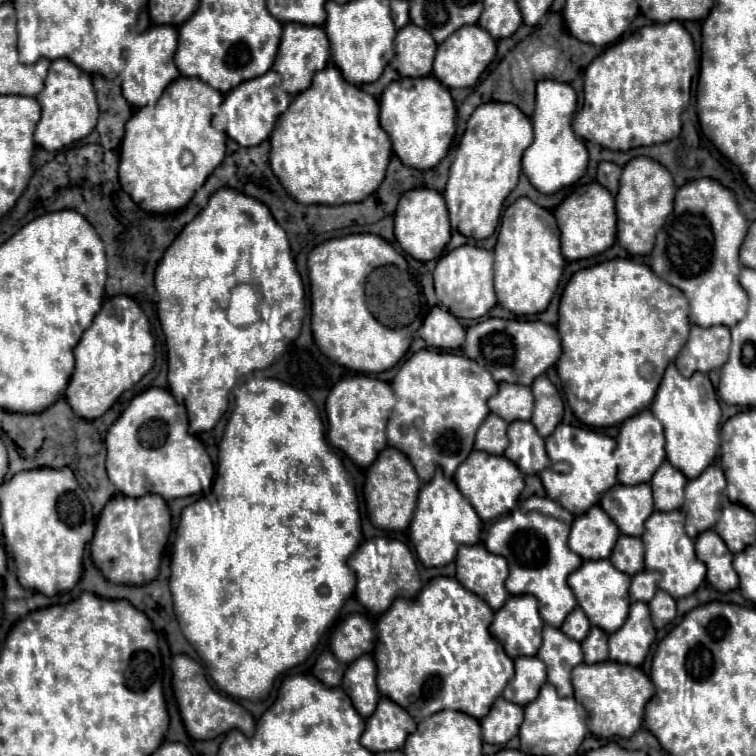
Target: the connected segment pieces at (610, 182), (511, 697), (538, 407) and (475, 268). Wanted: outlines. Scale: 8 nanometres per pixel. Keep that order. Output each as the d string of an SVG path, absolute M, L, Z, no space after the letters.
M604 161L604 163L598 165L596 181L602 183L612 195L616 195L616 191L618 191L618 175L620 175L620 171L622 171L622 169L620 169L616 163L608 163L608 161Z
M538 657L514 659L514 679L504 689L504 699L526 705L538 697L542 683L546 683L546 665Z
M540 375L538 379L534 379L532 393L534 393L534 413L530 421L534 423L538 433L546 437L562 421L564 403L558 389L550 383L546 375Z
M462 245L446 253L434 269L434 289L440 303L456 317L464 319L484 317L496 305L496 295L492 285L494 279L492 263L494 263L494 253L474 245Z

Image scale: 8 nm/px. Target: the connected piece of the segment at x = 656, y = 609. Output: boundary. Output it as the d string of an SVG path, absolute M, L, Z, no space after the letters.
M662 589L656 591L654 599L648 603L652 613L652 623L656 629L662 629L676 617L676 601Z

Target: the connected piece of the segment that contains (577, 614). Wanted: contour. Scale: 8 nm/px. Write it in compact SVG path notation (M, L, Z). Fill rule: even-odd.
M576 607L568 617L566 617L566 621L562 623L562 633L566 633L568 637L572 637L572 639L576 639L576 641L582 641L584 637L586 637L586 633L588 633L588 629L590 629L590 621L586 619L586 613L580 609L580 607Z

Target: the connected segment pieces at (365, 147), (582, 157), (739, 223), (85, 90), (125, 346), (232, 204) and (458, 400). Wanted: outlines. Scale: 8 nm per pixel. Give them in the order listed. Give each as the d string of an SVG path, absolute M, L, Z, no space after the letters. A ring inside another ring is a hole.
M334 65L314 73L312 85L292 99L270 135L272 171L304 205L342 205L366 199L382 183L390 155L390 139L378 123L378 101L346 83Z
M542 79L536 85L536 137L532 145L524 151L522 169L528 175L530 183L540 193L556 193L562 187L570 187L576 183L588 165L588 151L580 137L572 131L572 117L576 113L576 93L570 85Z
M700 177L678 189L674 211L656 235L650 265L658 277L684 291L690 303L690 323L700 327L732 327L746 315L748 295L738 283L738 249L746 227L748 221L738 207L736 195L720 181Z
M68 59L52 61L44 89L36 95L36 99L42 107L42 117L38 121L34 141L46 151L60 151L68 147L70 143L86 137L97 124L98 103L92 87L92 77Z
M128 295L108 297L76 345L74 357L76 367L66 389L66 401L78 417L96 419L154 365L154 337L138 303Z
M220 187L208 199L208 205L180 231L172 245L162 255L156 273L154 287L158 295L158 319L166 335L168 347L168 387L170 393L188 411L190 433L210 431L228 409L228 395L238 377L266 369L280 357L286 347L300 335L304 317L304 285L292 251L288 249L286 231L276 223L270 209L232 187ZM238 283L258 285L266 297L266 311L262 311L262 323L252 327L236 327L226 319L226 307L230 301L230 289Z
M420 349L402 363L392 379L392 391L400 399L388 419L388 445L406 453L418 477L430 481L436 465L444 469L444 475L452 477L458 463L470 455L476 429L490 413L486 401L498 391L498 383L486 369L464 355Z

